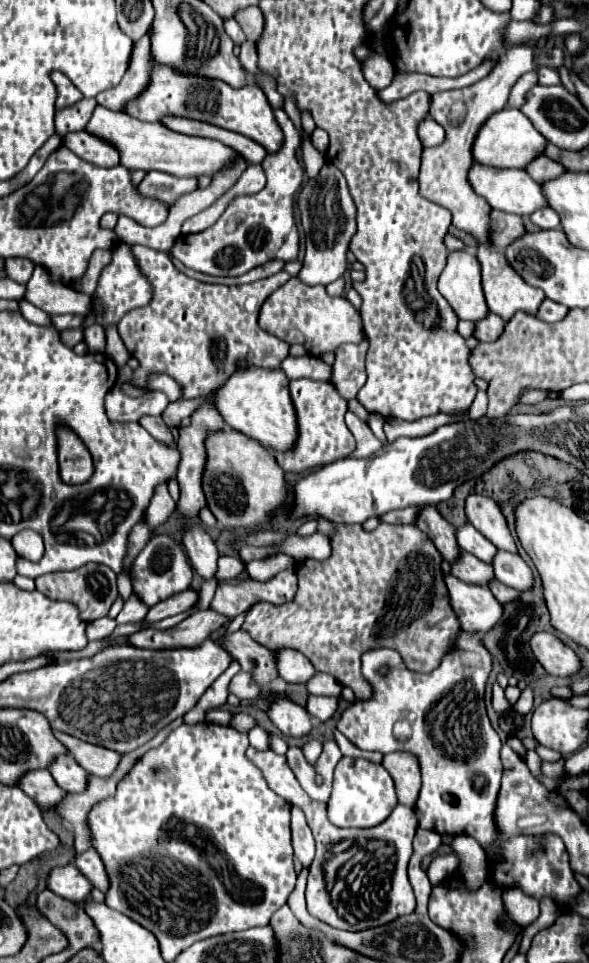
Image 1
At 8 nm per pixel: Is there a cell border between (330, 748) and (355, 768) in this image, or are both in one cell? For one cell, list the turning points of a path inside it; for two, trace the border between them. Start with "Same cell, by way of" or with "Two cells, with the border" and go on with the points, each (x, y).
Two cells, with the border (327, 803), (330, 800), (330, 797), (332, 796), (334, 786), (334, 771), (336, 770), (336, 765), (338, 765), (340, 759), (342, 759), (343, 756)

